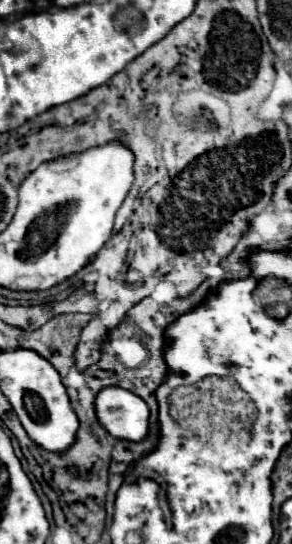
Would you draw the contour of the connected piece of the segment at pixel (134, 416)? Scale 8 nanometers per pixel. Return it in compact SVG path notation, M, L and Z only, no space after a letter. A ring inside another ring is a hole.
M105 387L95 397L99 423L115 439L139 441L147 435L149 407L143 399L121 387Z

